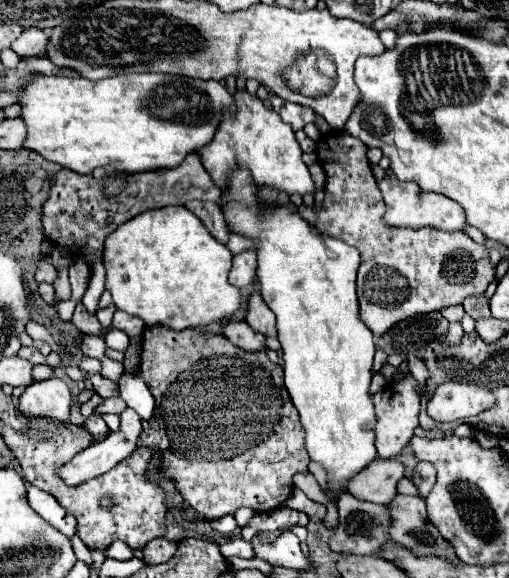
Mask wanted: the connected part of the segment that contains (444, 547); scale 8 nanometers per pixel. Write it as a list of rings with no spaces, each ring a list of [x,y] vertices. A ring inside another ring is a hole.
[[[396,494],[396,498],[386,506],[392,518],[388,532],[394,542],[412,548],[416,554],[434,554],[458,562],[452,546],[440,536],[440,532],[436,532],[436,528],[432,528],[432,524],[428,524],[424,500],[416,496]]]

